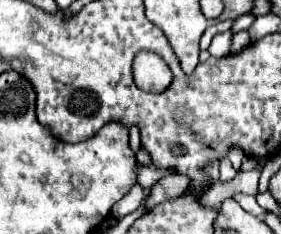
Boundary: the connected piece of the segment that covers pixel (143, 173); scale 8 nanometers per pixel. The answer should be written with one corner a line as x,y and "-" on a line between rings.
138,164
136,166
136,184
142,184
146,190
154,184
154,182
158,182
162,176
166,176
168,174
168,170
158,170
158,168
154,168
154,166
142,166
142,164

